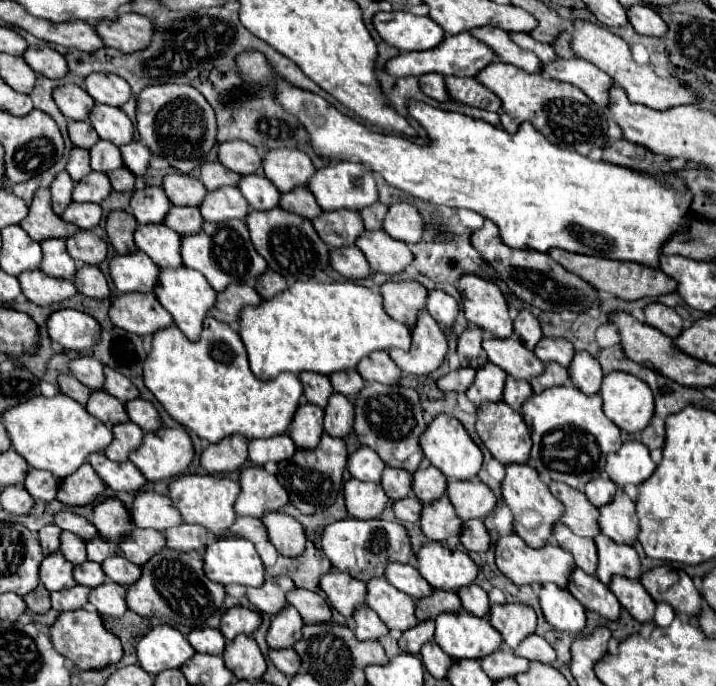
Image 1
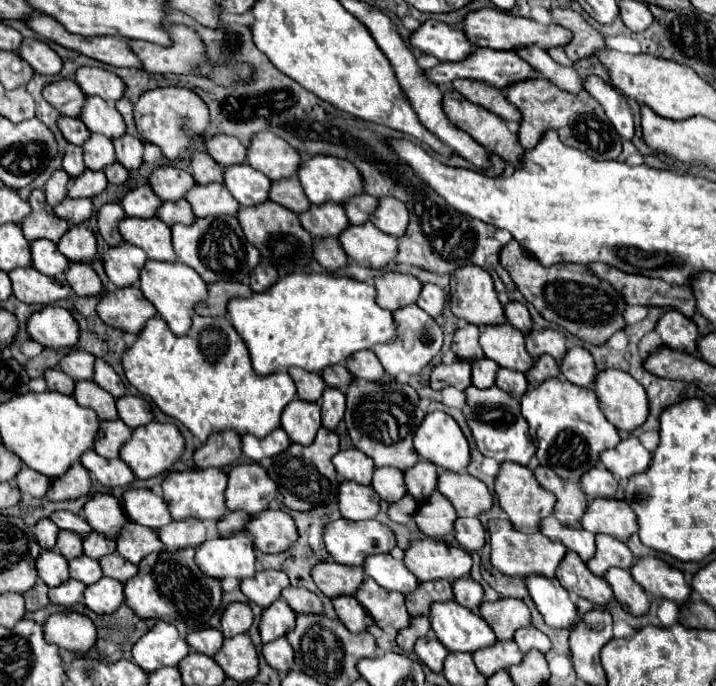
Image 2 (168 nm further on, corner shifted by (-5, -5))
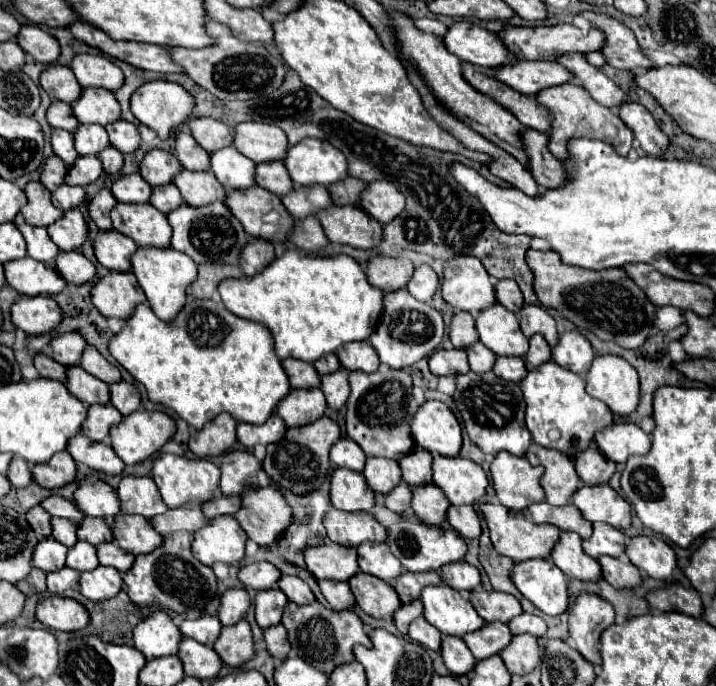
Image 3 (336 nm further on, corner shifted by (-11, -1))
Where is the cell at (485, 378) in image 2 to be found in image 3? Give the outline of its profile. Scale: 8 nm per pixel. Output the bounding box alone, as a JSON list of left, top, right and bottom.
[467,342,497,374]

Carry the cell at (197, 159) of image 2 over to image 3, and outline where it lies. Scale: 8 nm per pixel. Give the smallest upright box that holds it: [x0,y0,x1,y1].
[175,132,211,172]

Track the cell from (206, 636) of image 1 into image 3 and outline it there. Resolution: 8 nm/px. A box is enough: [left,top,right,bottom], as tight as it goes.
[179,616,221,646]

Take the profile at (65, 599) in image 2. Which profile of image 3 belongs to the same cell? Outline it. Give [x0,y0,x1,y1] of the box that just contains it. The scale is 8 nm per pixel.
[47,568,79,594]

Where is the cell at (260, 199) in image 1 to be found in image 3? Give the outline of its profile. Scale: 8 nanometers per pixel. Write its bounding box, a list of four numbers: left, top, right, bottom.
[211,148,255,190]

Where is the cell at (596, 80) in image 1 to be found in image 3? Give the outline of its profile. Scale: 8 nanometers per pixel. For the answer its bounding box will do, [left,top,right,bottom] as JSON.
[617,102,669,154]

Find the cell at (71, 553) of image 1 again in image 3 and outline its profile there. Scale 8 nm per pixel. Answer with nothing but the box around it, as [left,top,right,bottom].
[51,518,79,548]

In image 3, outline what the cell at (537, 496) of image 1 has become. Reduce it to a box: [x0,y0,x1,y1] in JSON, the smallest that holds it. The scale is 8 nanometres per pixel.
[491,452,543,512]

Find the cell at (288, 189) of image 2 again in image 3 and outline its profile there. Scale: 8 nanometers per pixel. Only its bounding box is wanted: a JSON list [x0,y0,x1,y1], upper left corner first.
[257,162,293,196]

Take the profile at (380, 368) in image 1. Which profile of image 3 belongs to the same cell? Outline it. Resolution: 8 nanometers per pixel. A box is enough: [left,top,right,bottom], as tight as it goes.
[337,340,379,372]

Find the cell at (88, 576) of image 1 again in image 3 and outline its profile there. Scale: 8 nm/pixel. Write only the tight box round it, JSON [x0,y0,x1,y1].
[67,542,99,572]

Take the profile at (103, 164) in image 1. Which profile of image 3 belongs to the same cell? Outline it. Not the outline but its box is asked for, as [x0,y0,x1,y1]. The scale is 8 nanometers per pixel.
[73,124,111,156]

